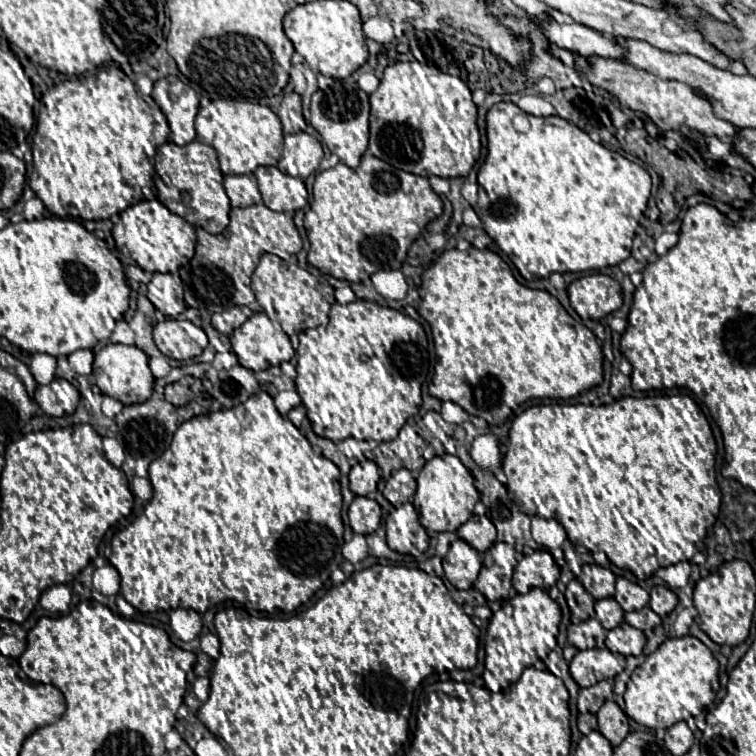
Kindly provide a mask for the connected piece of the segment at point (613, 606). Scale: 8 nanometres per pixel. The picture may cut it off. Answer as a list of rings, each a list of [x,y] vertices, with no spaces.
[[[612,597],[596,601],[596,617],[604,629],[614,629],[624,621],[624,611]]]

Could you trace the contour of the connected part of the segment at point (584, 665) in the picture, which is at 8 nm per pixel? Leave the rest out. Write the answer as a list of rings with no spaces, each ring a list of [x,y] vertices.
[[[608,649],[578,651],[570,661],[570,675],[580,687],[590,687],[602,679],[614,679],[622,673],[622,663]]]

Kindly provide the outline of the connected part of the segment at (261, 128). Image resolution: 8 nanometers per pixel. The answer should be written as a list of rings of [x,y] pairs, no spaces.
[[[224,98],[210,101],[200,107],[196,115],[196,133],[200,143],[216,149],[220,171],[224,175],[252,173],[260,165],[276,165],[284,147],[284,133],[278,115],[270,107],[258,105],[255,101]]]

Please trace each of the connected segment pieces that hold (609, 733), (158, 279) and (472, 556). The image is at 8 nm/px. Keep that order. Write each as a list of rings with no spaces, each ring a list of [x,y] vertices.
[[[608,699],[602,709],[596,713],[598,717],[598,731],[616,747],[624,741],[624,737],[628,735],[630,731],[630,725],[628,725],[628,717],[626,713],[612,701]]]
[[[154,273],[148,283],[148,299],[164,315],[178,317],[186,309],[182,287],[172,279],[170,273]]]
[[[456,539],[442,559],[444,575],[456,589],[470,589],[480,573],[482,555],[466,541]]]

